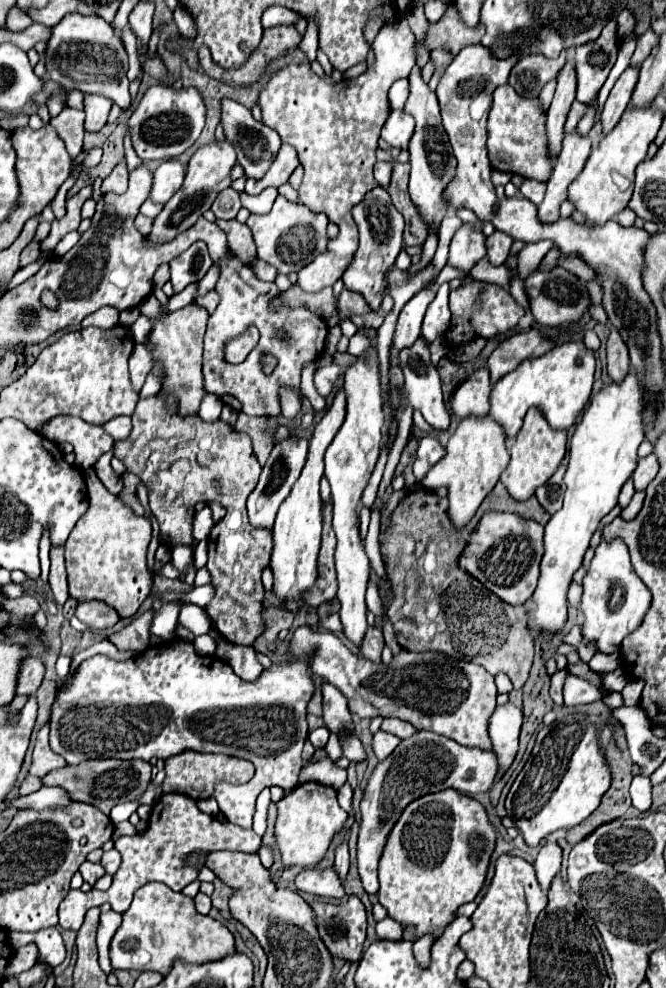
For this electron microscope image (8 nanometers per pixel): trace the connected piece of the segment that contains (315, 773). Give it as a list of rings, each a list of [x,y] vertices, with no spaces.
[[[326,759],[326,761],[318,761],[314,765],[302,767],[298,783],[306,783],[306,781],[318,781],[322,785],[330,785],[330,787],[338,789],[346,783],[346,771],[338,769],[336,765],[332,765],[332,761]]]

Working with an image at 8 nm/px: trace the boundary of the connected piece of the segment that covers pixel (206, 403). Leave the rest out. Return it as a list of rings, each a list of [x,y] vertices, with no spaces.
[[[206,395],[198,415],[200,415],[202,421],[212,423],[212,421],[216,421],[220,417],[220,409],[222,409],[222,401],[218,401],[218,397],[214,397],[214,395]]]

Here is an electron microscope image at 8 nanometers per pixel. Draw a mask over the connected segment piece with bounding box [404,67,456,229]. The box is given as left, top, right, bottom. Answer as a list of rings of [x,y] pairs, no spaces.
[[[414,67],[410,73],[410,97],[404,105],[404,111],[410,113],[416,119],[416,131],[414,137],[410,139],[410,197],[414,201],[414,205],[418,207],[418,211],[422,213],[424,221],[428,223],[428,227],[438,229],[440,221],[444,219],[444,187],[448,185],[448,181],[454,177],[454,169],[456,169],[456,157],[450,149],[442,119],[440,119],[440,107],[438,107],[438,97],[434,91],[430,91],[430,87],[422,81],[420,77],[420,69]]]

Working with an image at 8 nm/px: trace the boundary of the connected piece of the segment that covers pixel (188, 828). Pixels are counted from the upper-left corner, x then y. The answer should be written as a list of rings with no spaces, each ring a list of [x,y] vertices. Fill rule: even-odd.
[[[166,793],[154,803],[146,831],[130,835],[130,837],[122,835],[122,837],[116,839],[114,845],[122,855],[122,865],[114,875],[112,887],[108,891],[92,889],[88,893],[84,893],[82,889],[72,889],[66,895],[66,899],[62,901],[60,911],[58,911],[62,929],[78,931],[82,921],[84,921],[86,911],[92,909],[92,907],[100,907],[102,903],[110,903],[112,909],[118,911],[118,913],[128,911],[136,889],[140,889],[142,885],[146,885],[150,881],[160,881],[174,891],[182,891],[188,883],[192,883],[198,877],[198,871],[184,863],[184,857],[188,853],[198,851],[198,849],[204,849],[204,851],[228,849],[228,851],[256,853],[258,847],[260,847],[260,837],[254,831],[246,831],[246,829],[236,827],[232,823],[224,825],[216,817],[202,813],[198,809],[198,805],[188,795]],[[156,853],[158,853],[160,859],[154,859]],[[162,857],[172,857],[172,859],[162,859]]]

